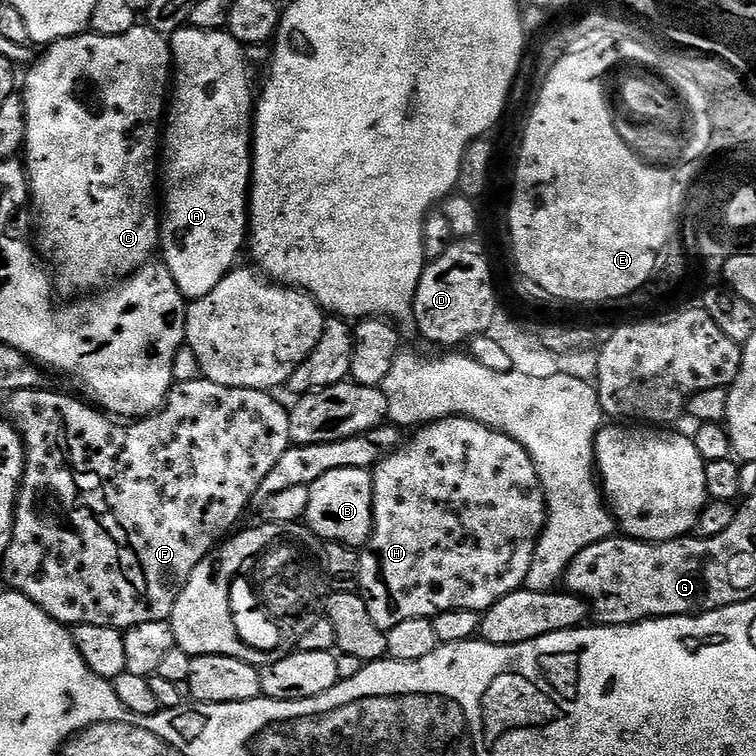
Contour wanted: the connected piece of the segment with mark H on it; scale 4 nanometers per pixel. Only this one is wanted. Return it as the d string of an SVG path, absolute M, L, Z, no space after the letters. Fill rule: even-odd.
M451 416L436 420L433 424L415 429L409 436L412 437L409 440L407 437L375 468L371 469L372 537L364 543L363 548L359 549L356 566L358 591L366 602L366 610L370 610L370 618L374 618L374 626L385 630L398 626L398 622L407 622L409 618L431 618L446 610L470 610L483 614L490 606L494 606L494 602L506 598L506 594L523 588L526 574L530 572L530 562L534 558L536 543L540 532L544 529L546 519L544 491L534 470L534 462L530 454L526 454L523 446L514 442L514 438L465 416Z

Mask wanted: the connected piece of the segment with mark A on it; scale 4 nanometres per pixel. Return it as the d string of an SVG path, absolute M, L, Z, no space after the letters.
M185 26L171 33L170 47L173 73L166 119L162 124L162 215L158 252L185 301L191 302L210 294L210 290L237 267L236 259L243 248L245 251L250 236L248 201L252 185L254 88L252 92L248 72L244 69L245 49L227 30L215 32Z

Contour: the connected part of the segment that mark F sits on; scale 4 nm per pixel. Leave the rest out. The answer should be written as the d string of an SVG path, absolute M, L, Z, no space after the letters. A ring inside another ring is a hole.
M201 378L194 382L173 383L172 389L170 389L168 396L164 399L164 406L159 408L157 412L153 412L151 416L136 418L131 422L117 422L113 417L101 412L99 408L85 402L83 399L77 398L75 395L72 395L72 397L67 396L64 392L47 392L46 389L47 387L41 386L31 388L30 390L18 390L7 397L7 419L24 443L24 476L20 480L20 490L16 496L16 513L14 514L14 522L12 523L12 541L8 549L2 554L2 560L4 560L4 580L8 583L5 585L11 591L21 592L26 598L30 598L30 602L42 606L42 610L46 610L46 614L50 618L54 618L59 624L65 626L89 624L90 626L110 626L111 628L127 630L134 626L142 626L142 622L162 622L163 620L168 620L176 605L178 594L186 586L190 574L194 574L198 562L206 559L208 553L213 551L237 527L235 524L243 516L248 503L253 503L258 486L262 484L262 478L266 478L266 474L270 474L270 470L274 470L274 462L278 462L278 458L282 458L282 454L286 454L286 450L292 444L292 439L290 438L290 418L288 417L289 409L287 407L283 408L275 400L275 395L272 392L250 390L249 388L235 388L234 386L218 386L218 382L210 382Z

